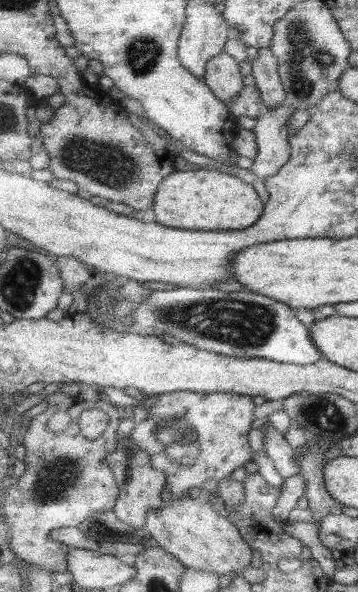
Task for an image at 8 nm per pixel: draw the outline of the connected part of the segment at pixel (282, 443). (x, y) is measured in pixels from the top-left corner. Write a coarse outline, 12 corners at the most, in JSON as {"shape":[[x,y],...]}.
{"shape":[[272,424],[265,433],[265,453],[285,480],[302,473],[296,450]]}

